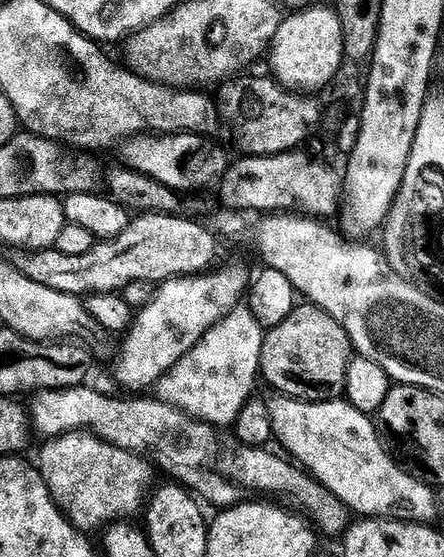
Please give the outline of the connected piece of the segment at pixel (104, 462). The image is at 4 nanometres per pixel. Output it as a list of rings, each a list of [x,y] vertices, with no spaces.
[[[87,431],[66,432],[51,439],[41,453],[39,469],[53,500],[74,527],[91,531],[99,521],[107,523],[140,510],[145,469],[134,452],[119,450]]]

